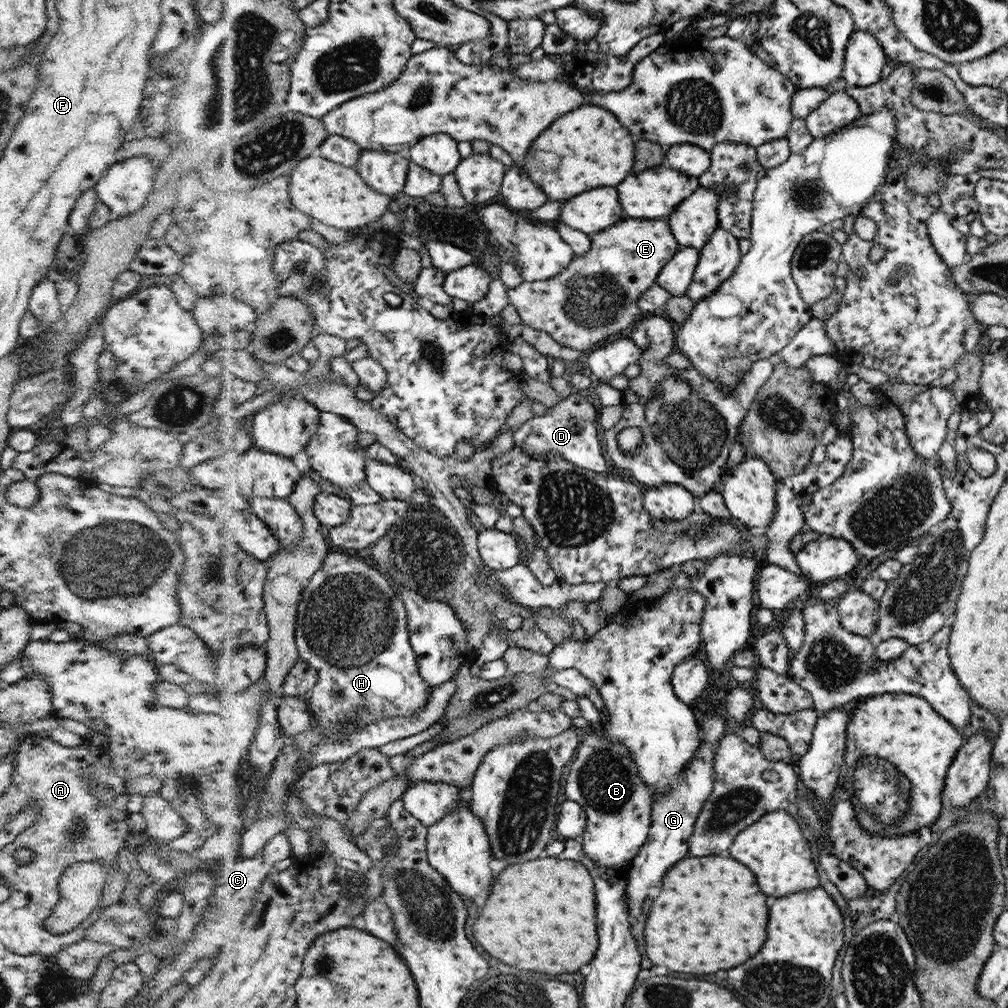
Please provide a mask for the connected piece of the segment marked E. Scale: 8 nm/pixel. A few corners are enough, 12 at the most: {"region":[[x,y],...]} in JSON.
{"region":[[666,219],[589,235],[569,280],[508,289],[522,324],[586,350],[640,322],[680,249]]}

